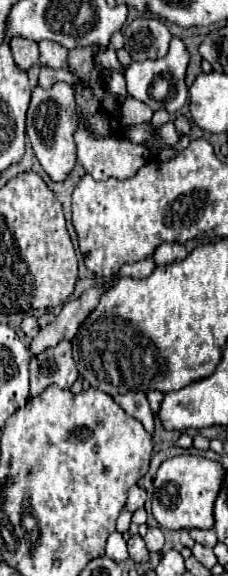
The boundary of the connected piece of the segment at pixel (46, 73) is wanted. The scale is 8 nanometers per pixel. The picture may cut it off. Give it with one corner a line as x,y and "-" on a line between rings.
41,66
41,72
39,72
39,86
41,88
51,88
57,80
65,80
71,86
81,84
81,80
75,74
71,74
69,70
53,70
53,68

